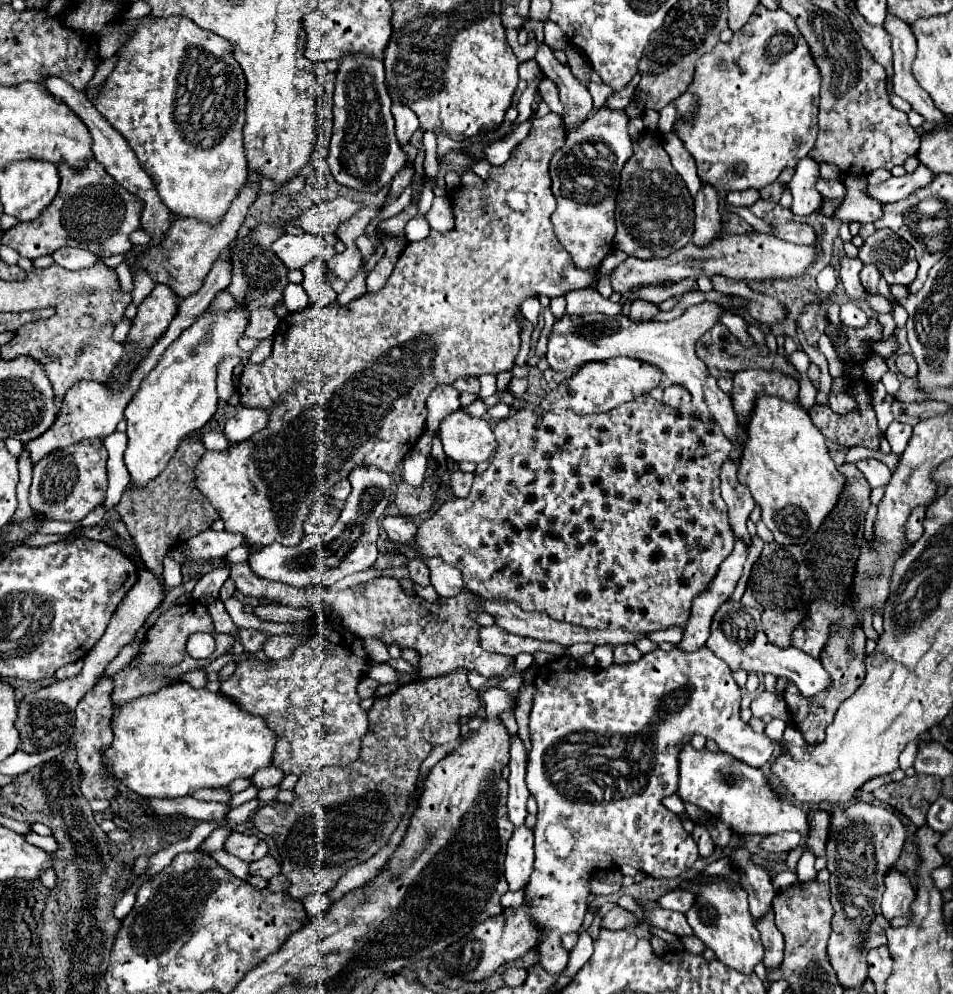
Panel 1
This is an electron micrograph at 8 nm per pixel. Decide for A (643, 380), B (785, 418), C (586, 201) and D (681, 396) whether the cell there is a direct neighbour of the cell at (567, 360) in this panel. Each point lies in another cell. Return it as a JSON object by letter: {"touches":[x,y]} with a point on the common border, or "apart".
{"A":{"touches":[628,358]},"B":{"touches":[745,436]},"C":"apart","D":{"touches":[684,388]}}

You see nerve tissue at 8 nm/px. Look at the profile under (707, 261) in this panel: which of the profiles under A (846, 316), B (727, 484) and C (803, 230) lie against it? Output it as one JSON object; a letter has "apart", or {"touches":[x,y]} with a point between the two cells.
{"A":"apart","B":"apart","C":{"touches":[790,241]}}

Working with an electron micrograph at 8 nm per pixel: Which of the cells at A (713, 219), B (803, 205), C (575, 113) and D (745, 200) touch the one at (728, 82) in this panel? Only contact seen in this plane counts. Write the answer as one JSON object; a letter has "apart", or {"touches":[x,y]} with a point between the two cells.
{"A":{"touches":[713,187]},"B":{"touches":[800,159]},"C":"apart","D":{"touches":[744,190]}}

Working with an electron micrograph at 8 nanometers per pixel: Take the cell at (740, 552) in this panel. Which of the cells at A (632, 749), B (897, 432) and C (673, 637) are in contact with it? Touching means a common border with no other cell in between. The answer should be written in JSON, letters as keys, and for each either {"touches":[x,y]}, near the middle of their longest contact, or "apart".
{"A":{"touches":[690,651]},"B":"apart","C":{"touches":[681,638]}}

